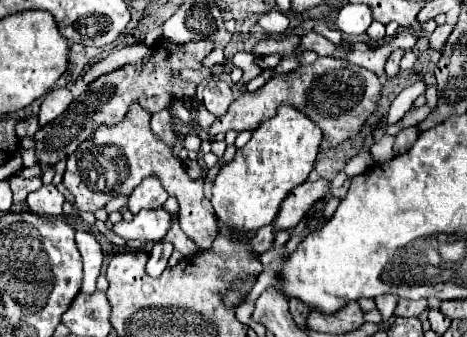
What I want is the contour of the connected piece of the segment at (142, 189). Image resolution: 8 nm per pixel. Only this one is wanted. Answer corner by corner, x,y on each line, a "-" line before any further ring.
144,178
132,192
130,200
128,200
128,210
132,210
132,214
138,214
144,208
160,208
168,194
164,190
164,186
160,186
162,182
158,182
158,178

